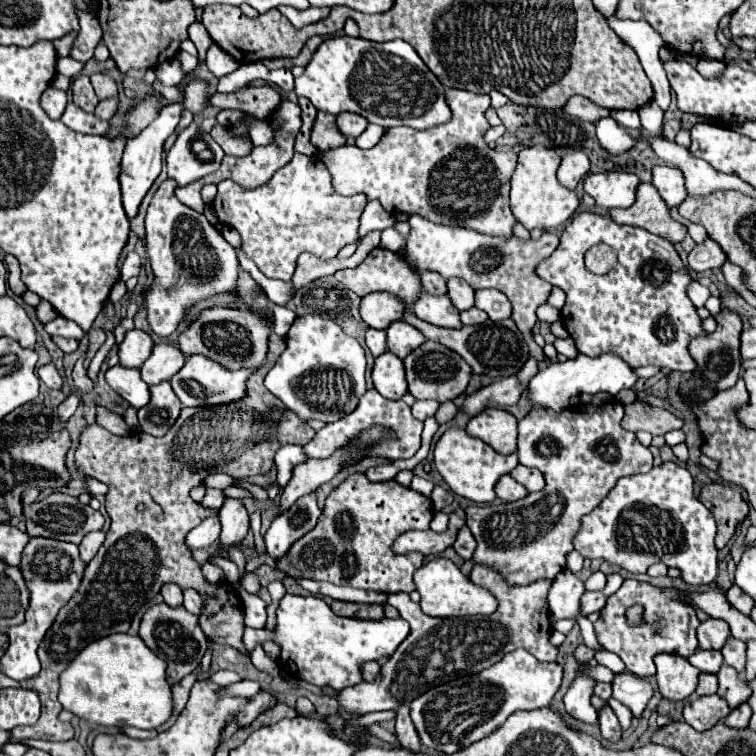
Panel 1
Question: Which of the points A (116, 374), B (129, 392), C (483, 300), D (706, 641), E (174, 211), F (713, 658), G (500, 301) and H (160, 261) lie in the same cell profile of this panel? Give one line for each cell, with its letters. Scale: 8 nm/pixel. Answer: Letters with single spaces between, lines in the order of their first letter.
A B
C G
D
E H
F

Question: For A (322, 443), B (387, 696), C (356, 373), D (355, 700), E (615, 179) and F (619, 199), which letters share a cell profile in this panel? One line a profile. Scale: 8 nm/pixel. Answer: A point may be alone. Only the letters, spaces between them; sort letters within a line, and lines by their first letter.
A
B D
C
E F

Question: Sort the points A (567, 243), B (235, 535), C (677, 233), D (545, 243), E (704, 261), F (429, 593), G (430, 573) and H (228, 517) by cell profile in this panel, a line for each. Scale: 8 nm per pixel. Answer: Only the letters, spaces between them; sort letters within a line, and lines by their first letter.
A
B H
C
D
E
F G

